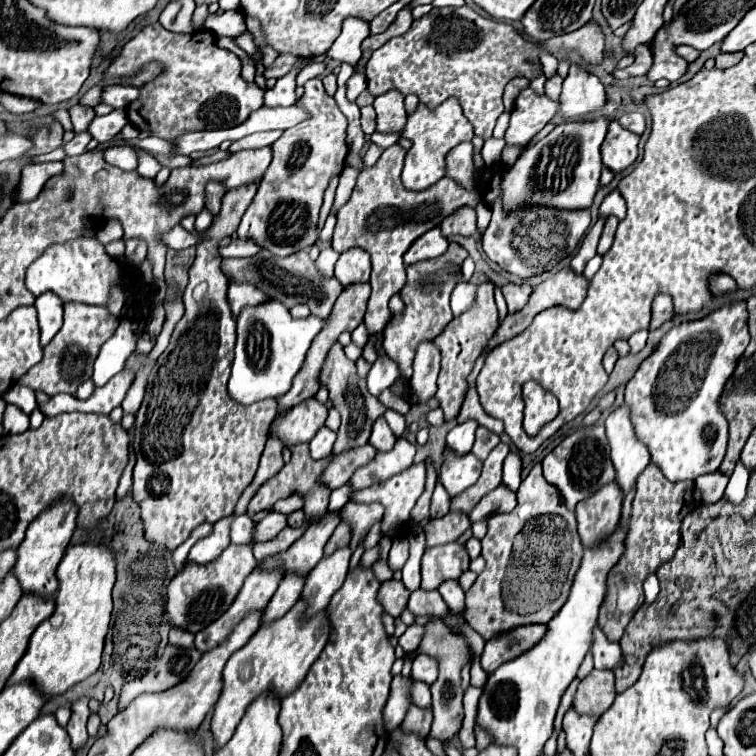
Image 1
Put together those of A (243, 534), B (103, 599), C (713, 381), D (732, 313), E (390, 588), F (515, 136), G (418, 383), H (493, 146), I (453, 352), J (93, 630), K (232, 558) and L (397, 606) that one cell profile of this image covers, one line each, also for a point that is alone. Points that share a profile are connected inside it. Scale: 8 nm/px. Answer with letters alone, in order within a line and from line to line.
A
B J
C D
E L
F
G
H
I
K

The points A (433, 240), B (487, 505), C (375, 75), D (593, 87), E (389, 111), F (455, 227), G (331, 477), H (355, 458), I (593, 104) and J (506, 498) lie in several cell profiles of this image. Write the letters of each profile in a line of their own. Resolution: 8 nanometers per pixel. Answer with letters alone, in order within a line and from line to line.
A
B J
C
D I
E
F
G H

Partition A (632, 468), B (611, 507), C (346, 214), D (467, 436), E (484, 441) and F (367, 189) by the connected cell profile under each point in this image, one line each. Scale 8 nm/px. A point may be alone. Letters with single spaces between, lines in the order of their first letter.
A
B
C F
D
E

